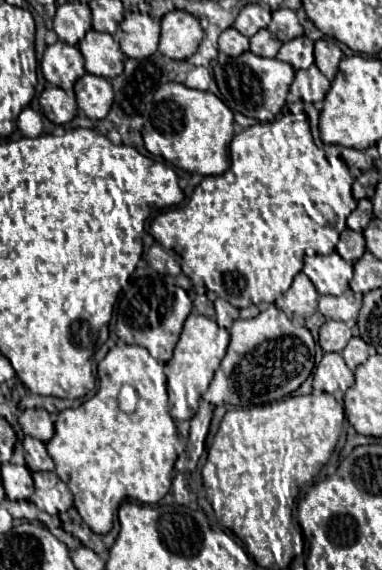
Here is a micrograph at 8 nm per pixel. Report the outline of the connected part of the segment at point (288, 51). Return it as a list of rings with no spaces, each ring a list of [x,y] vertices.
[[[305,35],[291,39],[283,43],[283,47],[277,53],[277,59],[289,63],[295,71],[307,69],[309,65],[313,65],[313,41],[307,39]]]

